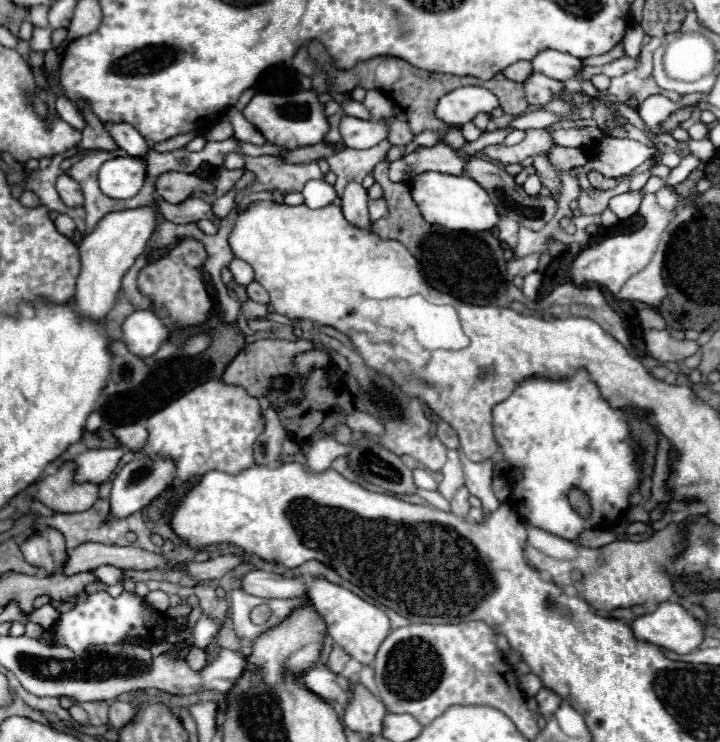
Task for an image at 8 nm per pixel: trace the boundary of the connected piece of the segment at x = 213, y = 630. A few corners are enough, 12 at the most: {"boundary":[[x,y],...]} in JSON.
{"boundary":[[209,616],[193,628],[193,646],[207,650],[217,632]]}

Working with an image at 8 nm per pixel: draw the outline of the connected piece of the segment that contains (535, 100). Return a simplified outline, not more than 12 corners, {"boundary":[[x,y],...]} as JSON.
{"boundary":[[533,72],[525,80],[531,106],[561,96],[563,82]]}

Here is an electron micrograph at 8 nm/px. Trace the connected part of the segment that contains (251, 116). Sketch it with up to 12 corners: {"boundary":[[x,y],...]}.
{"boundary":[[313,90],[255,94],[243,116],[281,148],[317,144],[329,132]]}

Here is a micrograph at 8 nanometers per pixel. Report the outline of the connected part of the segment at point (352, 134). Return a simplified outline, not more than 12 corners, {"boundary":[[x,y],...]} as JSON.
{"boundary":[[343,116],[347,148],[371,148],[389,134],[383,120]]}

